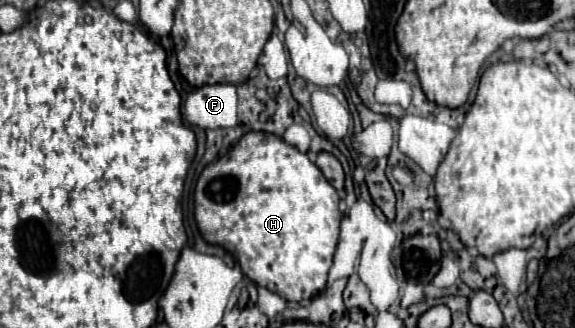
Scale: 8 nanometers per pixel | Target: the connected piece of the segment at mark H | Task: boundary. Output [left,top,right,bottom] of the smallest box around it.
[195,131,339,301]

